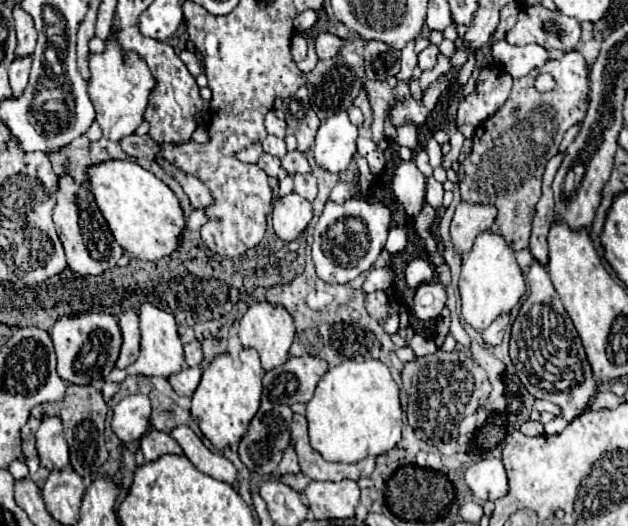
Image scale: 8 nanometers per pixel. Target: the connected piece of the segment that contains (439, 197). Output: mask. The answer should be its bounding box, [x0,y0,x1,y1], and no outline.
[425,177,443,209]

